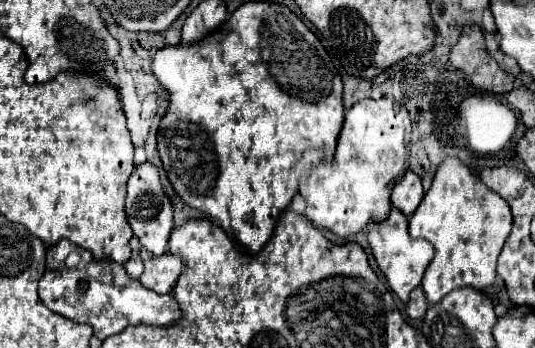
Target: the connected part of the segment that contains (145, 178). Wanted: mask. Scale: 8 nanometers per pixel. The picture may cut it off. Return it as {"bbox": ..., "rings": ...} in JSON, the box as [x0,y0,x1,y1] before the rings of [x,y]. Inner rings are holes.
{"bbox":[126,162,174,256],"rings":[[[144,162],[140,166],[134,168],[134,172],[128,178],[128,196],[126,196],[126,216],[130,222],[130,228],[134,232],[134,236],[138,236],[140,244],[160,256],[166,252],[166,244],[172,232],[172,216],[174,216],[174,208],[170,204],[170,198],[166,196],[162,184],[160,184],[160,176],[158,176],[158,168],[150,162]]]}

